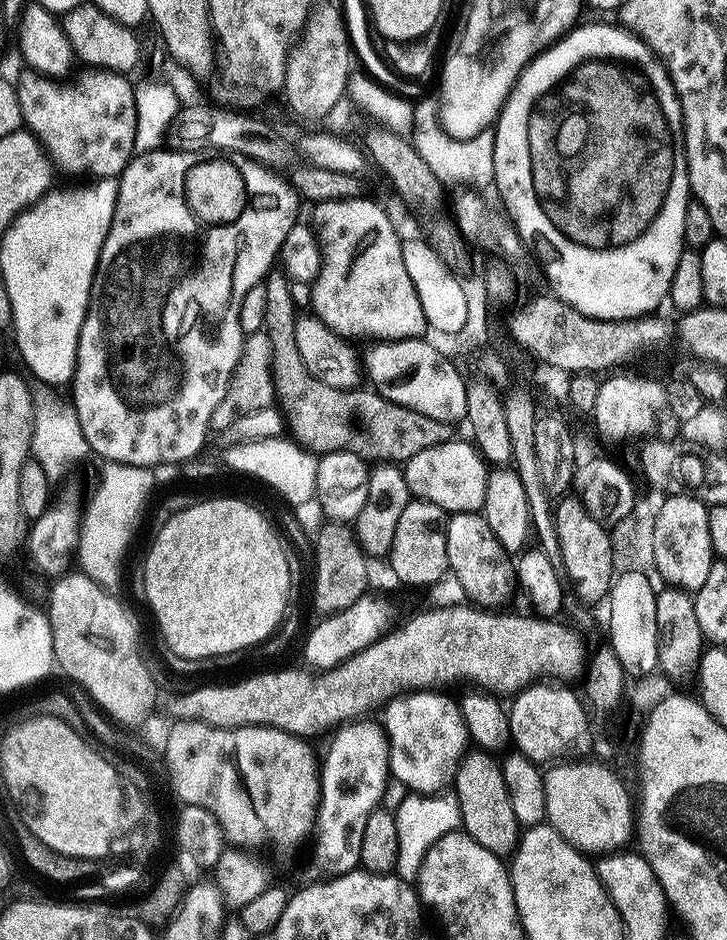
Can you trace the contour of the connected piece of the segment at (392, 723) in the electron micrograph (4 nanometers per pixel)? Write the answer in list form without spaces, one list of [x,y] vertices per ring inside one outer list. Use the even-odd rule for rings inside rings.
[[[412,690],[388,701],[383,709],[390,772],[416,794],[436,794],[453,783],[460,757],[470,744],[464,715],[455,699],[437,690]]]

